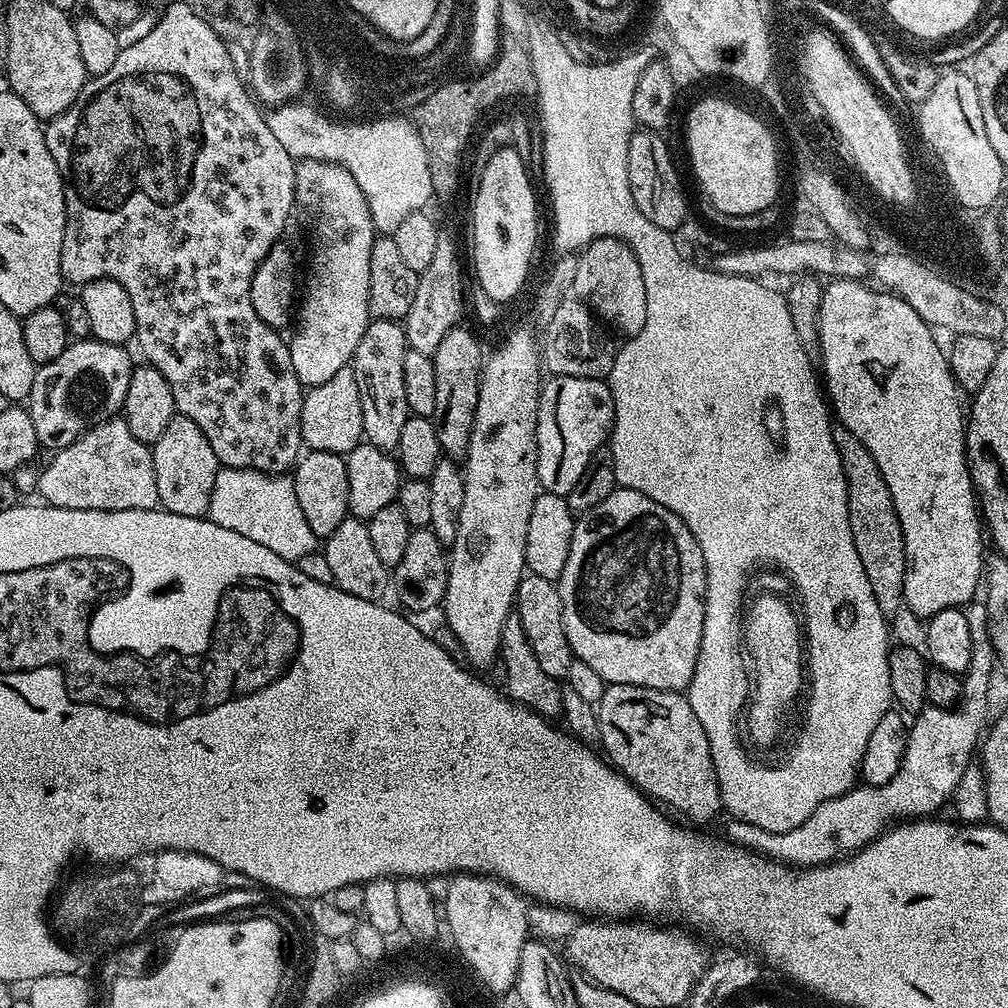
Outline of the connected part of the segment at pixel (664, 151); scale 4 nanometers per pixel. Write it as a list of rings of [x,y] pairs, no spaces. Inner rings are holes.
[[[636,130],[633,131],[628,149],[626,150],[626,174],[630,182],[630,194],[634,194],[634,202],[654,226],[660,226],[665,230],[676,230],[681,224],[689,219],[688,200],[684,197],[684,188],[680,185],[680,176],[676,173],[676,164],[672,161],[672,156],[668,153],[668,144],[660,137],[661,133],[656,130]]]

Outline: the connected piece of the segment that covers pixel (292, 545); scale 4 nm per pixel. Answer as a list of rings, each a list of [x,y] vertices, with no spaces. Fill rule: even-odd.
[[[221,467],[206,516],[218,526],[226,526],[226,530],[234,530],[234,534],[242,534],[242,538],[250,538],[250,542],[274,550],[274,554],[284,560],[294,562],[302,558],[302,554],[310,554],[318,548],[318,537],[306,523],[302,506],[298,506],[298,494],[294,494],[294,482],[288,474]]]

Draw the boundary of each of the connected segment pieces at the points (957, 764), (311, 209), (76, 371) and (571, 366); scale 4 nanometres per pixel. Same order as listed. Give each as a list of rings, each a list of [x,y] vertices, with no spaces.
[[[978,618],[970,619],[970,642],[970,666],[962,676],[964,692],[959,704],[950,708],[926,706],[915,713],[908,729],[902,766],[898,774],[890,778],[890,782],[861,783],[838,798],[830,798],[822,802],[822,806],[818,806],[818,810],[814,810],[814,814],[810,814],[802,826],[794,826],[794,830],[771,832],[733,819],[727,839],[749,852],[759,852],[793,868],[813,868],[815,864],[828,864],[859,852],[897,818],[928,818],[937,813],[934,811],[953,797],[963,772],[973,763],[972,755],[977,755],[982,740],[980,727],[988,716],[988,691],[994,687],[991,672],[998,668],[987,623],[983,624]]]
[[[301,160],[296,166],[296,204],[308,211],[312,228],[316,231],[316,257],[312,260],[312,273],[308,276],[308,289],[303,289],[302,303],[295,321],[296,333],[287,341],[290,362],[294,362],[294,374],[298,374],[301,385],[313,388],[322,382],[330,382],[338,370],[349,367],[354,350],[370,319],[368,295],[370,294],[370,250],[378,238],[368,200],[358,190],[358,182],[341,164],[325,160]]]
[[[76,338],[49,364],[37,367],[32,393],[27,398],[26,410],[34,422],[34,434],[46,449],[59,450],[70,446],[83,432],[106,420],[111,420],[123,409],[126,390],[130,386],[134,361],[123,344],[107,344],[95,338]]]
[[[576,298],[564,300],[546,323],[545,330],[547,332],[544,340],[542,338],[542,360],[551,375],[607,379],[618,350],[615,342],[613,344],[597,317],[583,301]]]

